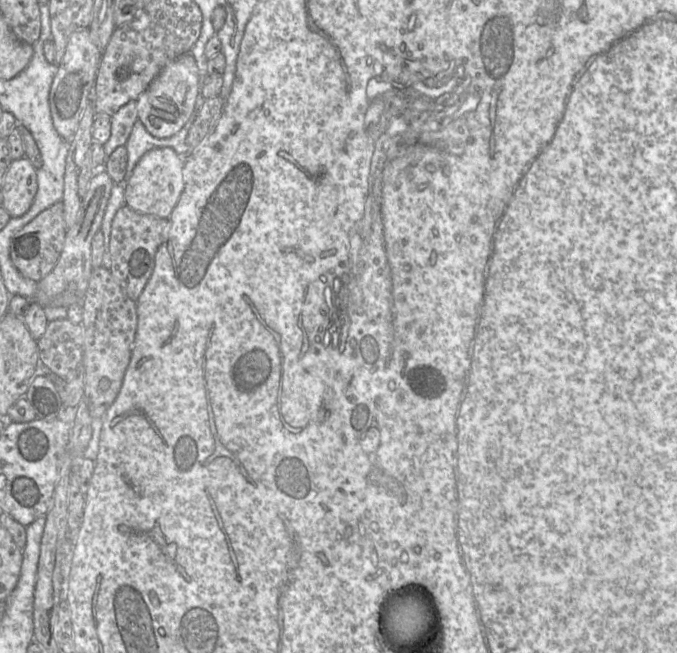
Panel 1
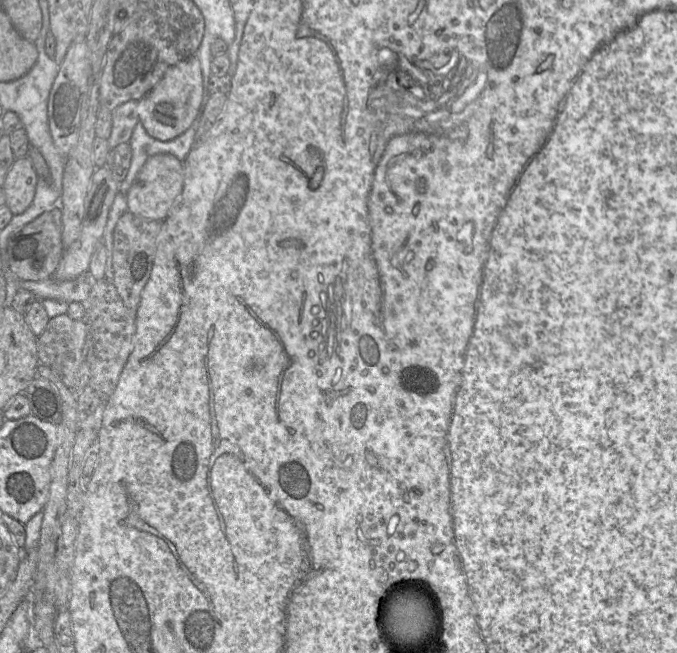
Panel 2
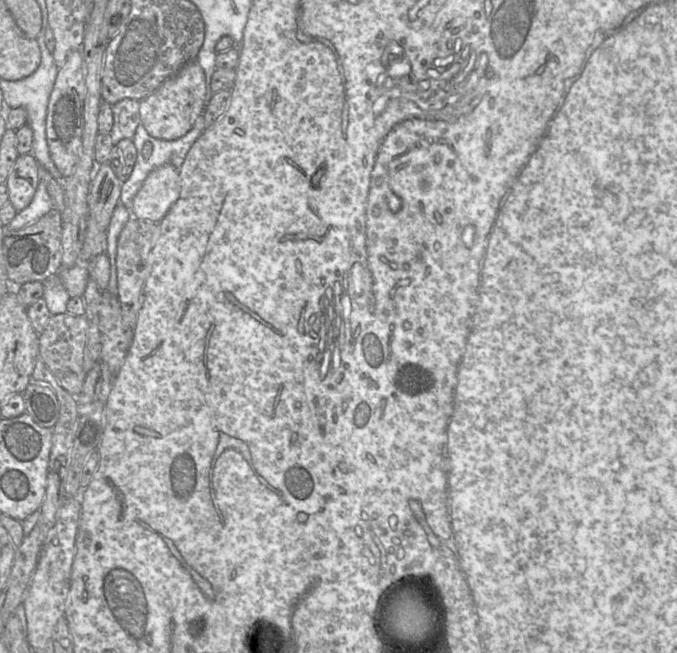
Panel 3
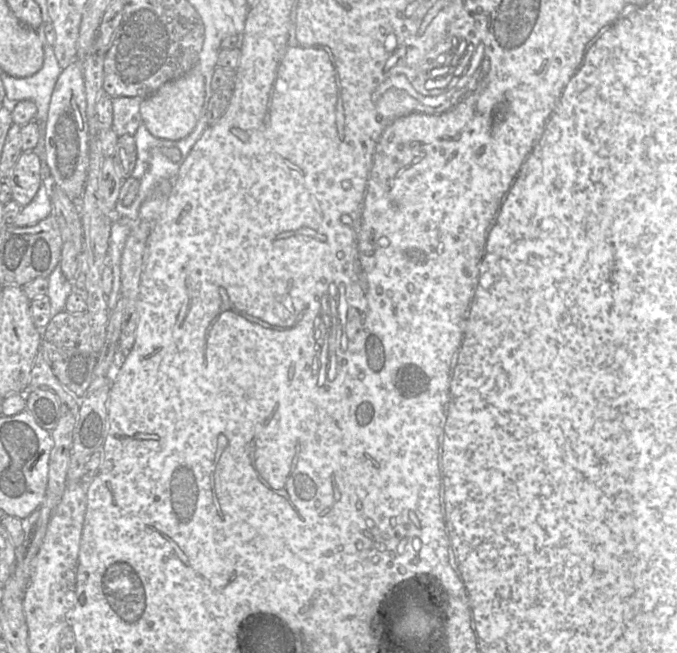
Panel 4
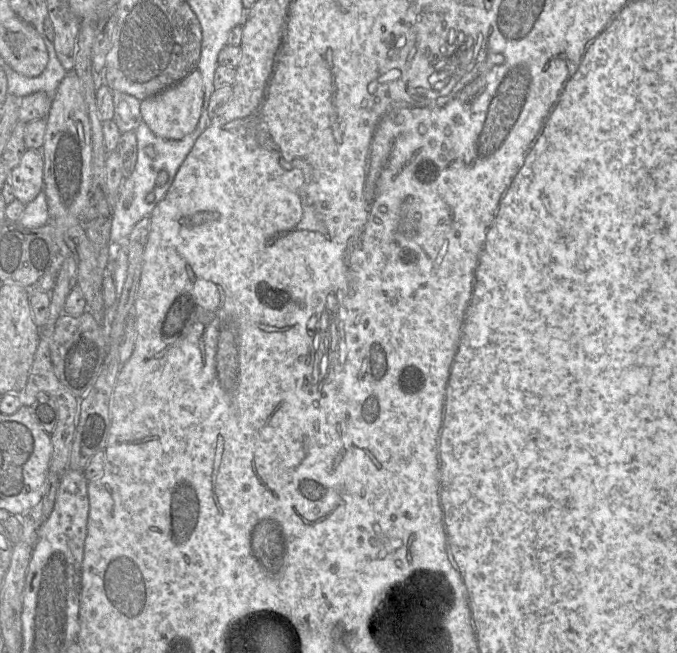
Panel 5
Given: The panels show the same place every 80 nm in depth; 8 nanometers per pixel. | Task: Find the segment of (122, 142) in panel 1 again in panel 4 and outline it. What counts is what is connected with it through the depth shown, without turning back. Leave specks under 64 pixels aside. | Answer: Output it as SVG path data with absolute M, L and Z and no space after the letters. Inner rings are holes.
M115 97L112 98L113 124L112 129L119 136L135 135L142 123L140 105L143 98Z

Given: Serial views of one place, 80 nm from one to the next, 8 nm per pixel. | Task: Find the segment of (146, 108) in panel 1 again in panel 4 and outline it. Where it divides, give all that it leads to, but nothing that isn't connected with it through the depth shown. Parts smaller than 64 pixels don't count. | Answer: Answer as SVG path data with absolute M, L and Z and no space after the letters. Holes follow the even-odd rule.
M196 64L181 77L162 85L154 94L143 98L140 105L142 123L157 138L181 140L195 128L205 99L204 77Z

